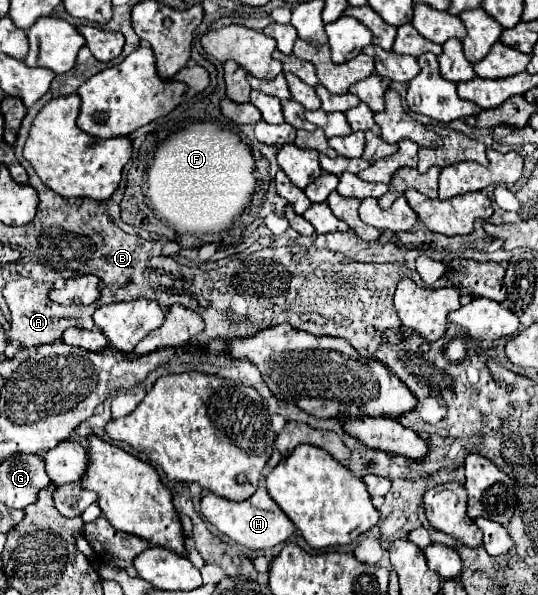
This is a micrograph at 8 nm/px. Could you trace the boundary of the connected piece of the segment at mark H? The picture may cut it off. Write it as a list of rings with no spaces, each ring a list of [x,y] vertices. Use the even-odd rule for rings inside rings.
[[[258,487],[258,491],[246,499],[246,501],[230,501],[224,497],[218,497],[214,493],[206,493],[200,503],[202,515],[224,535],[228,535],[232,541],[248,547],[248,549],[268,549],[282,541],[286,541],[294,533],[294,523],[282,513],[278,503],[268,495],[266,487]]]

